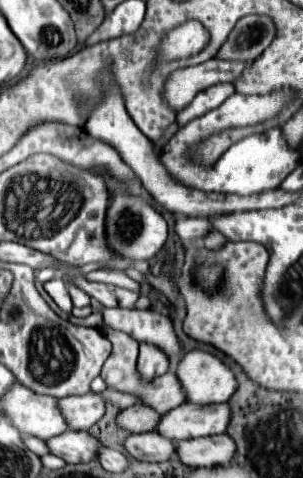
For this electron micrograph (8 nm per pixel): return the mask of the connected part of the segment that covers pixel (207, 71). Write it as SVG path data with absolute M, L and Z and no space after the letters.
M209 59L195 67L177 69L167 77L163 85L163 101L167 101L167 105L179 113L195 99L199 91L225 81L233 83L245 67L247 63L243 61Z

